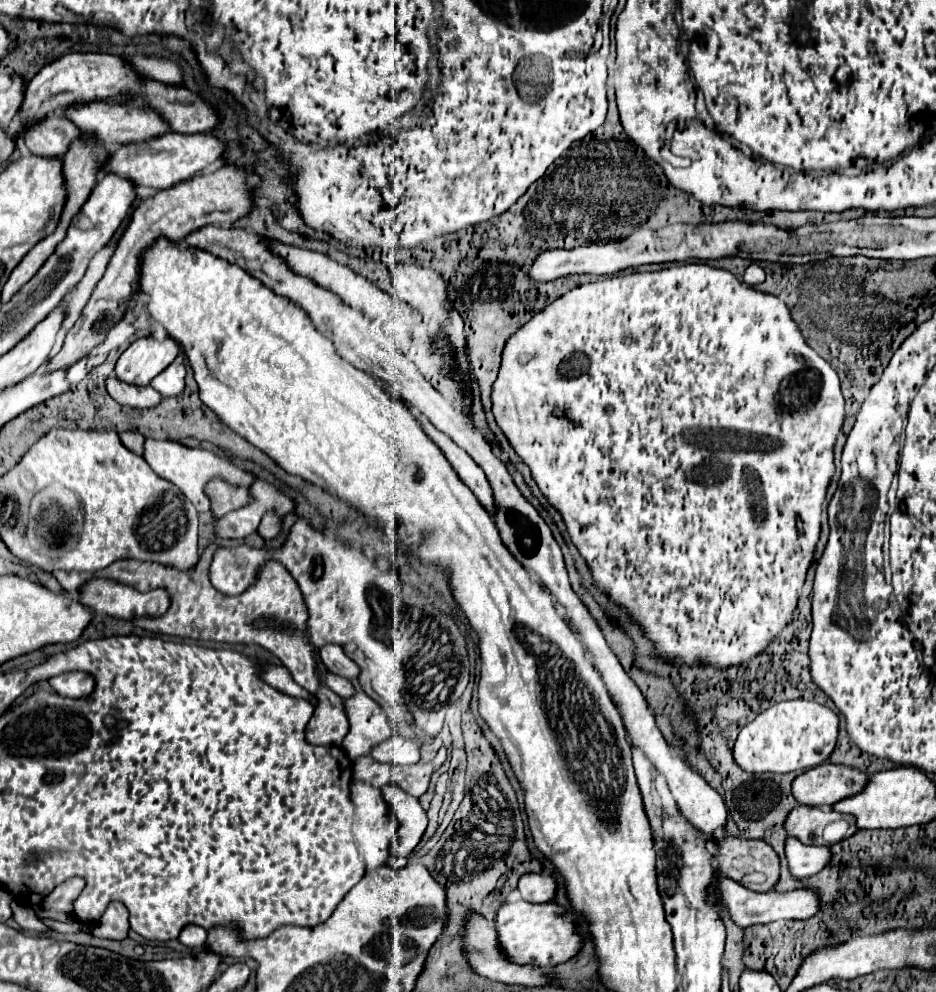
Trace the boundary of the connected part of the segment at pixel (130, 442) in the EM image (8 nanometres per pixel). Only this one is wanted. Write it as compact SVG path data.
M122 432L120 434L122 444L132 450L134 454L142 454L142 444L144 444L144 436L140 432Z

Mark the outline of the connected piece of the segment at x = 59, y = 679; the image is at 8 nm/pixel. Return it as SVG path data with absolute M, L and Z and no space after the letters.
M66 672L50 680L50 686L60 694L68 698L84 698L88 692L92 692L92 686L96 686L94 676L88 672Z

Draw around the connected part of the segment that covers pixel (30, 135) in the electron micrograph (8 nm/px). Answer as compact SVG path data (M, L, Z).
M54 112L48 120L32 124L22 140L36 156L64 156L76 138L80 138L80 130L70 120L64 120L60 112Z

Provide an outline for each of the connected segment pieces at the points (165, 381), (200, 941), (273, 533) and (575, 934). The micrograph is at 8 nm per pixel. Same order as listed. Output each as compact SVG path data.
M170 364L164 372L160 372L154 380L152 380L152 388L156 388L156 392L160 392L164 398L166 396L178 396L184 390L184 366L182 364Z
M186 926L186 928L180 932L178 940L180 940L184 946L188 946L188 948L200 948L200 946L206 944L206 930L204 930L204 928L198 928L198 926Z
M266 512L262 516L262 522L258 526L258 532L264 540L274 540L282 532L282 518L276 516L276 512Z
M516 900L502 904L496 916L496 924L500 946L516 964L536 964L544 970L552 970L554 966L574 958L584 946L584 936L578 932L574 918L554 902L530 904Z

